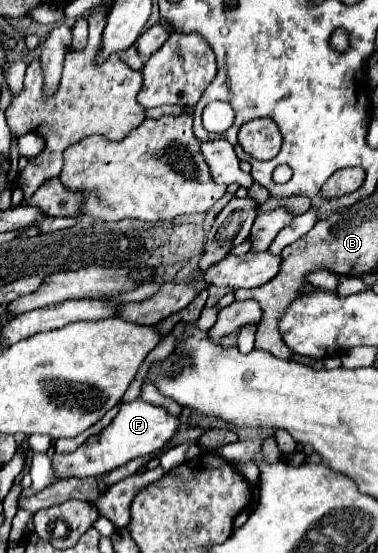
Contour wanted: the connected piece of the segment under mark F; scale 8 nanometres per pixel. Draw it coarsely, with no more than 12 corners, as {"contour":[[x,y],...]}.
{"contour":[[122,403],[98,435],[54,453],[56,479],[100,477],[158,451],[178,417]]}

